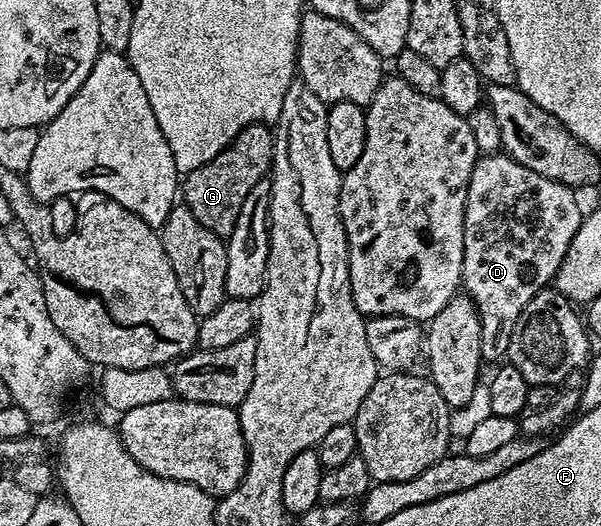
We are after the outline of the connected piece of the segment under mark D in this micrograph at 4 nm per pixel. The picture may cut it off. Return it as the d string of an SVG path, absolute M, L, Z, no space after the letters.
M491 152L475 161L465 204L461 286L467 297L473 300L479 313L481 356L484 363L498 363L506 359L511 333L525 304L529 304L536 292L544 289L559 271L569 244L573 236L577 236L577 228L585 217L584 211L579 211L575 194L572 187L549 180L541 176L541 172L533 172L517 164L517 160L513 160L505 152Z

